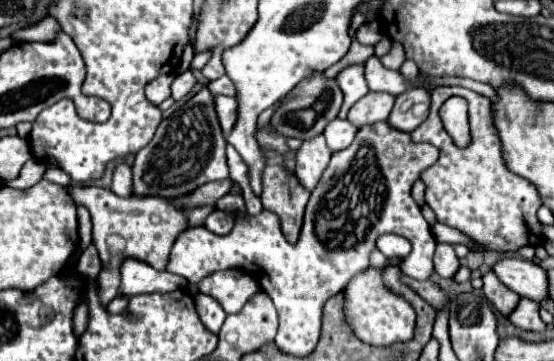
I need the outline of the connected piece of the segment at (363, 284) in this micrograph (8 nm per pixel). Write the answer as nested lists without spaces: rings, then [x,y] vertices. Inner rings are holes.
[[[377,267],[363,271],[361,275],[353,277],[351,283],[347,283],[345,315],[347,315],[355,335],[371,345],[391,345],[391,343],[399,343],[399,341],[409,341],[413,337],[415,311],[403,297],[389,293],[389,289],[381,281],[381,269],[377,269]]]

